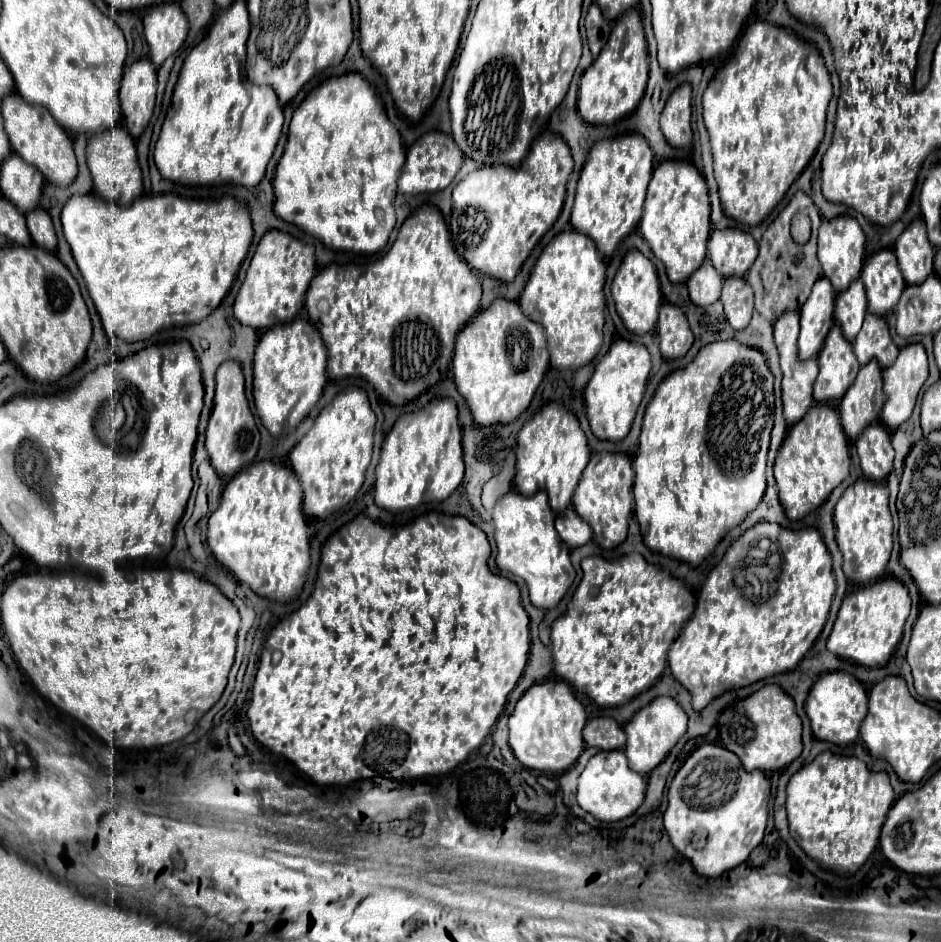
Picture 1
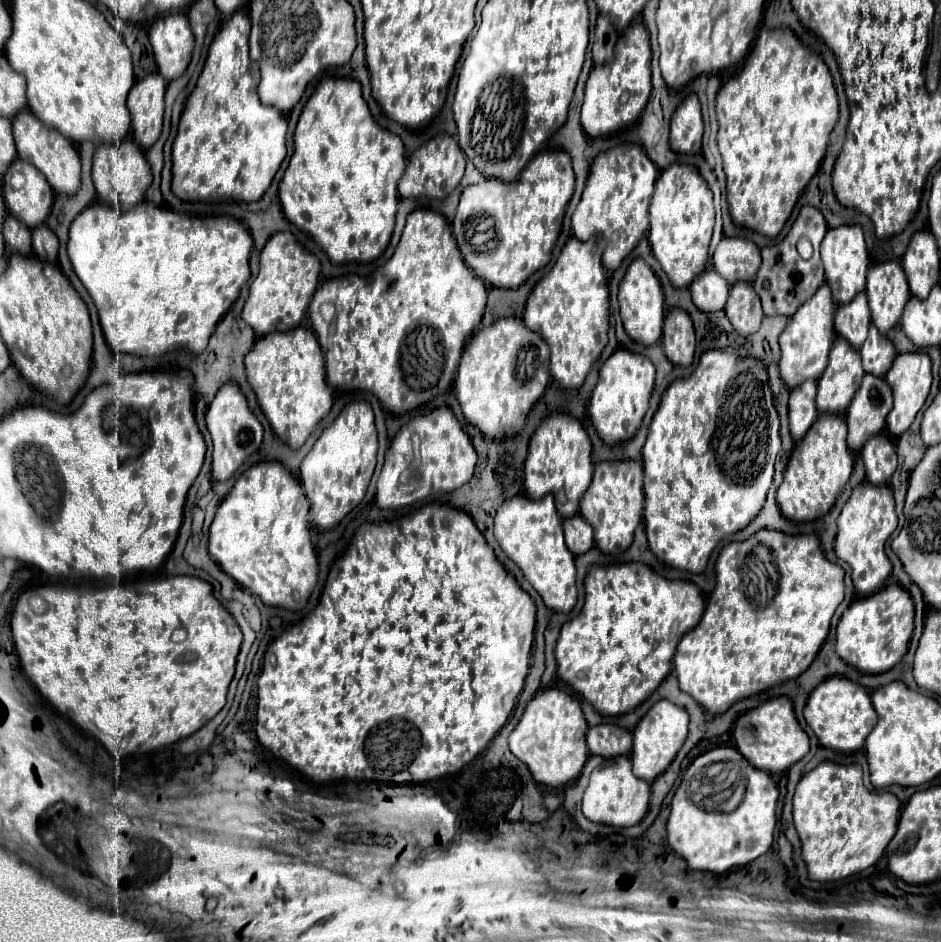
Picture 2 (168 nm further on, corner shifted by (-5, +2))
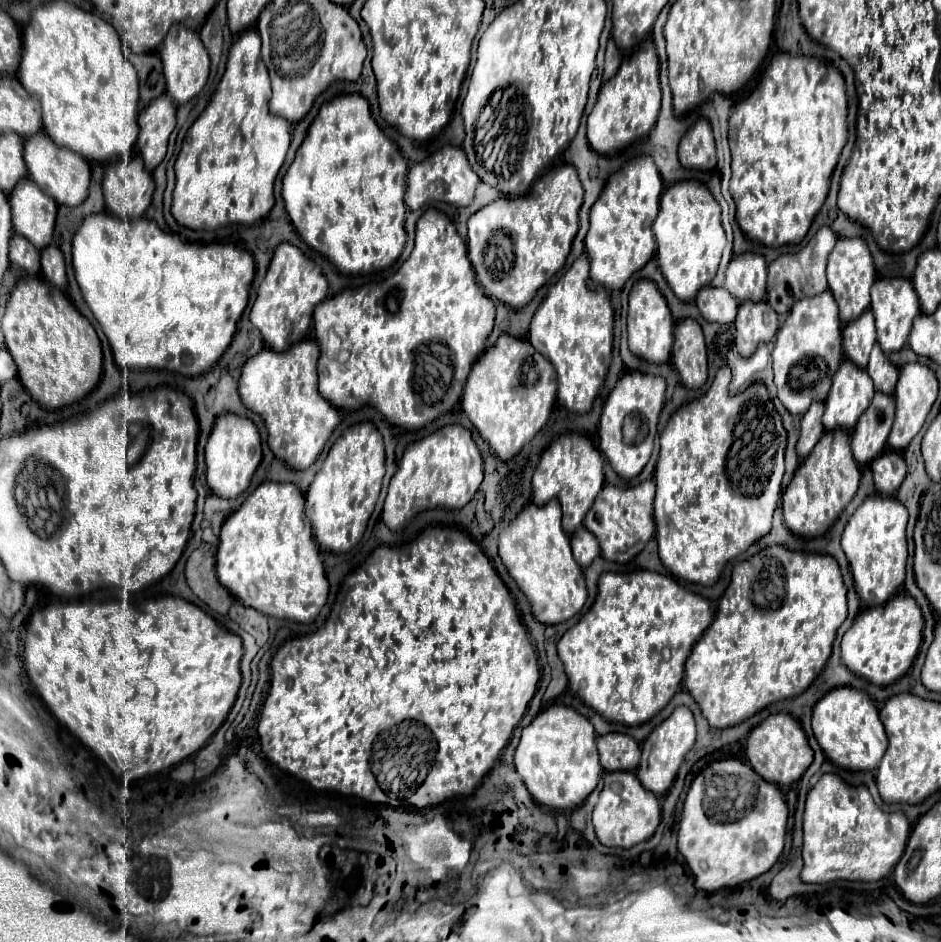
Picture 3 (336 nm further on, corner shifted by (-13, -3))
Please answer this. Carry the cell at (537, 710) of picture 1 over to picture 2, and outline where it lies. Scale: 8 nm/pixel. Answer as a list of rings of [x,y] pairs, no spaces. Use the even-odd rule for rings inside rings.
[[[545,688],[539,690],[535,698],[527,704],[519,724],[509,736],[509,748],[521,762],[527,764],[539,784],[547,784],[549,788],[561,788],[571,784],[577,774],[581,774],[587,762],[587,730],[589,726],[585,722],[581,704],[571,694],[559,688]]]

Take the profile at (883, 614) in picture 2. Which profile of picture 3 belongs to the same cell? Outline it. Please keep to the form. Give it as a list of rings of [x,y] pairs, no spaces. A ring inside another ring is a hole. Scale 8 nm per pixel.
[[[897,593],[889,603],[857,615],[853,627],[841,641],[843,665],[873,685],[891,685],[911,669],[923,641],[923,625],[923,615],[915,599],[907,593]]]

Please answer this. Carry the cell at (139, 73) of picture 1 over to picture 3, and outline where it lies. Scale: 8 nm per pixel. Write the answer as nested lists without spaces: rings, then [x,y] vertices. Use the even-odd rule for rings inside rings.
[[[163,93],[139,115],[137,149],[147,171],[153,171],[165,159],[169,135],[175,129],[175,109],[175,103]]]

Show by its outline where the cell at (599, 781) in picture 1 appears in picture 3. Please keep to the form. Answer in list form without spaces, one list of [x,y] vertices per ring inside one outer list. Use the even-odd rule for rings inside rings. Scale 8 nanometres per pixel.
[[[617,771],[605,775],[603,791],[599,793],[599,801],[593,809],[593,827],[597,839],[607,847],[631,849],[641,841],[653,837],[657,825],[661,821],[661,807],[653,793],[645,791],[631,771]]]

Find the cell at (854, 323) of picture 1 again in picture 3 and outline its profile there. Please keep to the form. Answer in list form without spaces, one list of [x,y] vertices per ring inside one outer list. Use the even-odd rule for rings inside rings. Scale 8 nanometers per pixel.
[[[865,311],[865,315],[857,317],[853,323],[847,323],[843,327],[843,349],[851,363],[855,363],[859,369],[867,367],[869,353],[875,345],[875,327],[873,327],[873,315],[871,311]]]

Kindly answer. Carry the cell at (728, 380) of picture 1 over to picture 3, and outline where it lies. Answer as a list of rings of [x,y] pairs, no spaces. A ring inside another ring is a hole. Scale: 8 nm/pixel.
[[[729,367],[719,369],[717,375],[715,375],[713,385],[709,387],[709,391],[701,399],[685,403],[681,409],[677,409],[671,415],[665,431],[661,433],[661,451],[659,451],[659,459],[657,459],[657,467],[655,467],[657,495],[655,495],[655,511],[653,511],[655,525],[657,525],[655,537],[657,537],[657,543],[659,543],[659,559],[675,577],[679,577],[683,581],[689,581],[689,583],[715,585],[721,571],[723,571],[723,567],[725,567],[725,563],[729,559],[733,559],[739,553],[747,551],[757,539],[765,537],[771,531],[771,517],[773,517],[773,511],[777,507],[779,495],[781,495],[781,479],[783,479],[783,473],[785,473],[783,453],[785,453],[785,445],[787,445],[787,433],[781,425],[781,417],[777,415],[777,411],[775,411],[775,407],[769,399],[769,393],[763,385],[753,383],[753,385],[749,385],[749,391],[743,391],[739,395],[731,395],[729,393],[729,381],[731,381]]]

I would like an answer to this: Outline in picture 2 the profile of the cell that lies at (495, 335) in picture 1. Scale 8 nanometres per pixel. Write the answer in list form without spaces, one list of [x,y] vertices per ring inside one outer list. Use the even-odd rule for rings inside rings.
[[[499,318],[481,328],[465,344],[455,392],[465,418],[487,438],[513,434],[549,384],[549,346],[541,334],[529,330],[521,318]]]

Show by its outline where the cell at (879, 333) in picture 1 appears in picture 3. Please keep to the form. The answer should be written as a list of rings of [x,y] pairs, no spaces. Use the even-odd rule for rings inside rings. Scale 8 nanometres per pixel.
[[[877,345],[871,351],[867,373],[875,383],[875,391],[881,391],[885,395],[893,395],[895,383],[899,377],[899,369],[885,357],[885,353]]]

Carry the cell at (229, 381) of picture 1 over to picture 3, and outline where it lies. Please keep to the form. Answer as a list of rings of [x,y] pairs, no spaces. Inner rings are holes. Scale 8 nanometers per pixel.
[[[221,415],[211,431],[205,447],[205,477],[213,495],[223,499],[239,497],[251,483],[251,477],[261,463],[261,437],[257,427],[237,415]]]

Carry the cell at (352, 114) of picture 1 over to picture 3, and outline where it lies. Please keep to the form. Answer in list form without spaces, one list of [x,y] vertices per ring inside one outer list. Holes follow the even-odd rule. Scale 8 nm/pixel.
[[[357,93],[339,95],[321,107],[317,119],[309,127],[305,141],[283,175],[281,197],[301,239],[325,255],[339,273],[377,271],[395,263],[405,245],[403,223],[407,207],[403,203],[403,195],[407,169],[407,159],[401,155],[399,147],[383,135],[371,117],[367,99]]]

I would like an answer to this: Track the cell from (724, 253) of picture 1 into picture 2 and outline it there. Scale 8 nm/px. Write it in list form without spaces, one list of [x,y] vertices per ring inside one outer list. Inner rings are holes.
[[[735,236],[723,238],[713,254],[715,270],[729,282],[753,282],[761,266],[761,250],[755,242]]]

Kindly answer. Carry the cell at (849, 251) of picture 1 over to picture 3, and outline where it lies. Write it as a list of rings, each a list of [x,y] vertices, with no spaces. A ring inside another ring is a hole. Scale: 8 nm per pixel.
[[[861,237],[839,239],[835,249],[829,255],[827,281],[829,281],[829,291],[833,293],[833,297],[839,305],[839,317],[843,323],[857,319],[857,315],[861,315],[869,309],[869,299],[871,299],[869,291],[871,291],[875,279],[877,279],[877,271],[875,271],[867,243]]]

